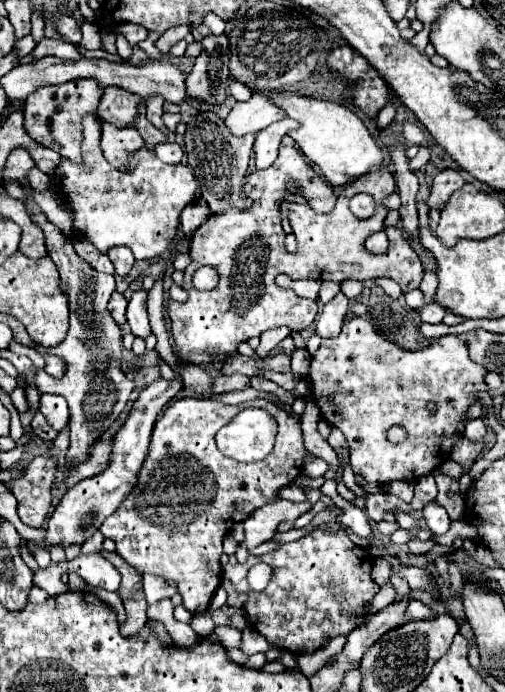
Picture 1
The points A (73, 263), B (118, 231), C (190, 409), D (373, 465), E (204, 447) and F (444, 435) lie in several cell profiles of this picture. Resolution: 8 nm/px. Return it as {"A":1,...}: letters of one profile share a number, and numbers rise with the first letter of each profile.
{"A":1,"B":2,"C":3,"D":4,"E":3,"F":4}

